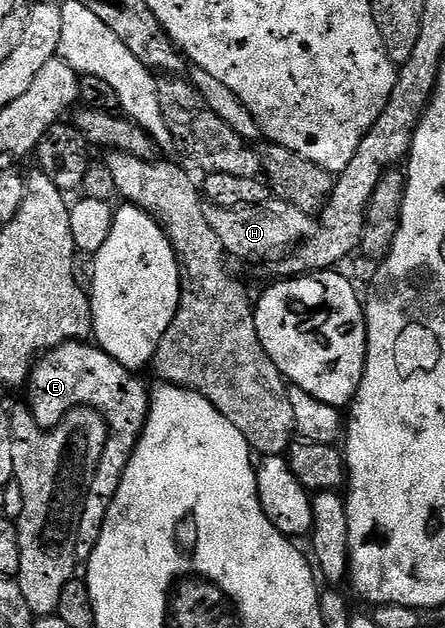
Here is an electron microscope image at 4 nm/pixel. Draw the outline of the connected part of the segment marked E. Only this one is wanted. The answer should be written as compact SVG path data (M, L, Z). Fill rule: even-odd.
M89 341L81 342L61 342L55 350L45 351L35 361L28 379L28 391L30 390L30 403L28 409L33 420L42 429L50 429L60 422L63 416L70 410L78 406L91 406L102 415L106 421L107 436L106 447L102 453L102 459L98 465L98 470L87 487L86 495L82 500L82 508L76 519L76 533L74 535L74 556L79 563L89 562L92 552L96 548L96 540L100 540L100 532L104 528L106 510L110 502L114 499L114 494L118 490L118 485L122 479L122 471L126 468L126 462L130 458L131 452L136 448L140 440L142 430L146 427L146 418L150 415L151 391L146 391L144 383L138 379L139 375L127 366L121 366L112 356L108 356L102 347L91 344Z

